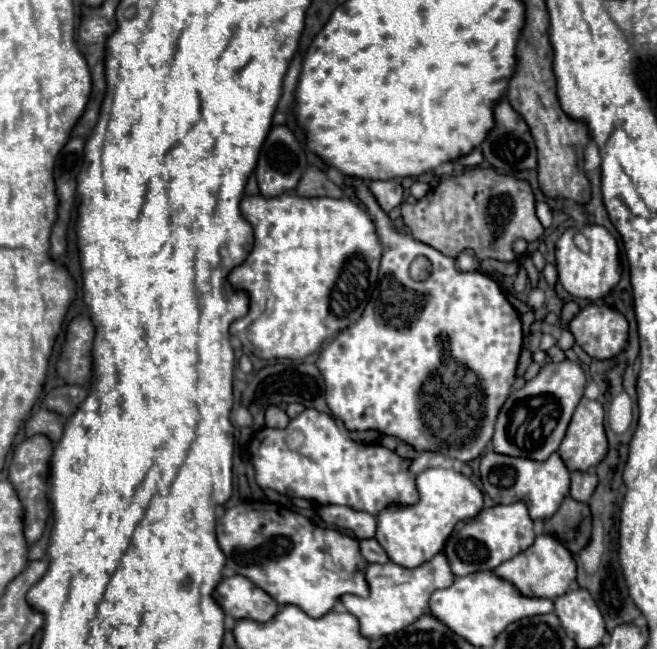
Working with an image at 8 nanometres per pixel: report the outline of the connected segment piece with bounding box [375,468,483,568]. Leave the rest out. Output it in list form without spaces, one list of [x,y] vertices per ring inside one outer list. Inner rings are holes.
[[[429,468],[417,474],[419,502],[413,506],[389,506],[377,516],[375,540],[385,548],[391,562],[403,568],[417,568],[439,554],[459,520],[473,518],[483,508],[481,490],[461,472],[451,468]]]

